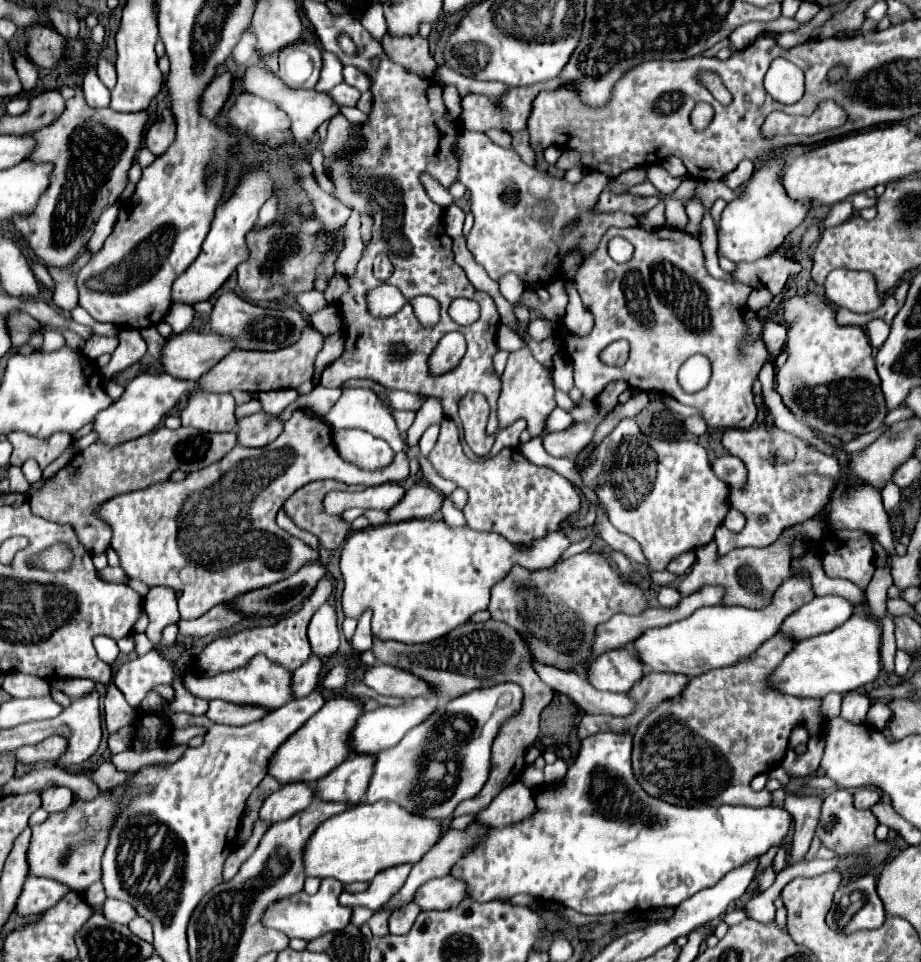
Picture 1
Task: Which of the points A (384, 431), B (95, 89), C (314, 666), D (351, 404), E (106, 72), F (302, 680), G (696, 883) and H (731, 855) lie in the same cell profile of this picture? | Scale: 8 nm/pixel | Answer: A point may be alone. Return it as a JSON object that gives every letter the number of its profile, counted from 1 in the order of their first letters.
{"A":1,"B":2,"C":3,"D":1,"E":4,"F":3,"G":5,"H":5}

